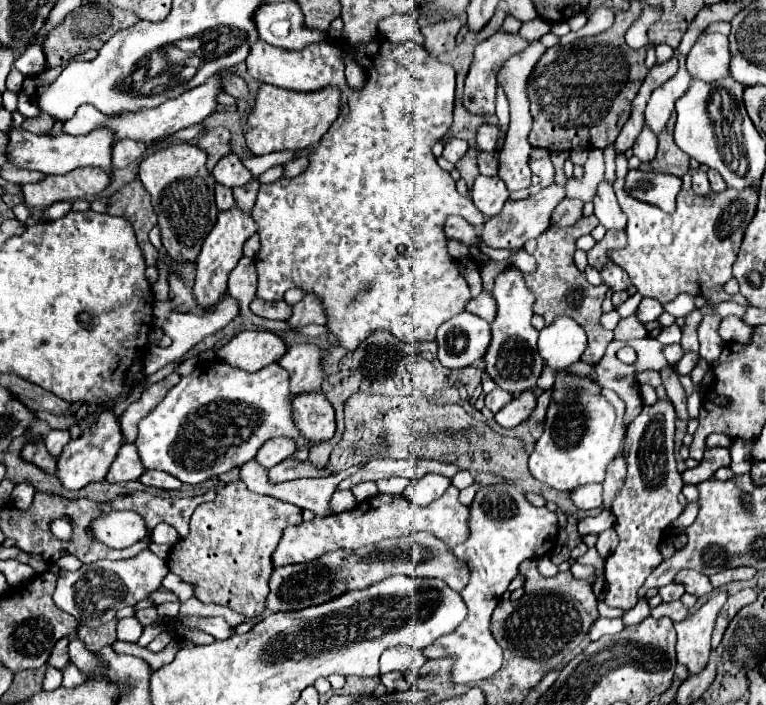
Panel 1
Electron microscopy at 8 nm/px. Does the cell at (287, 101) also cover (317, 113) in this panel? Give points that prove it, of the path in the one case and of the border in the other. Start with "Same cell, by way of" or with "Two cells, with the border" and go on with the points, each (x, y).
Same cell, by way of (301, 105)

